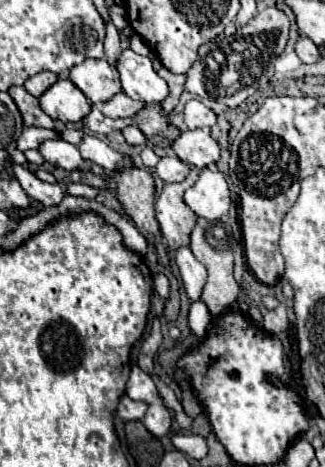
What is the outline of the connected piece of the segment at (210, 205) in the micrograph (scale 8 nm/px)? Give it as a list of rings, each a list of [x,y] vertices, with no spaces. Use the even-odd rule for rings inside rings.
[[[205,168],[199,180],[185,192],[185,204],[201,218],[219,220],[229,212],[229,186],[223,172],[215,168]]]

